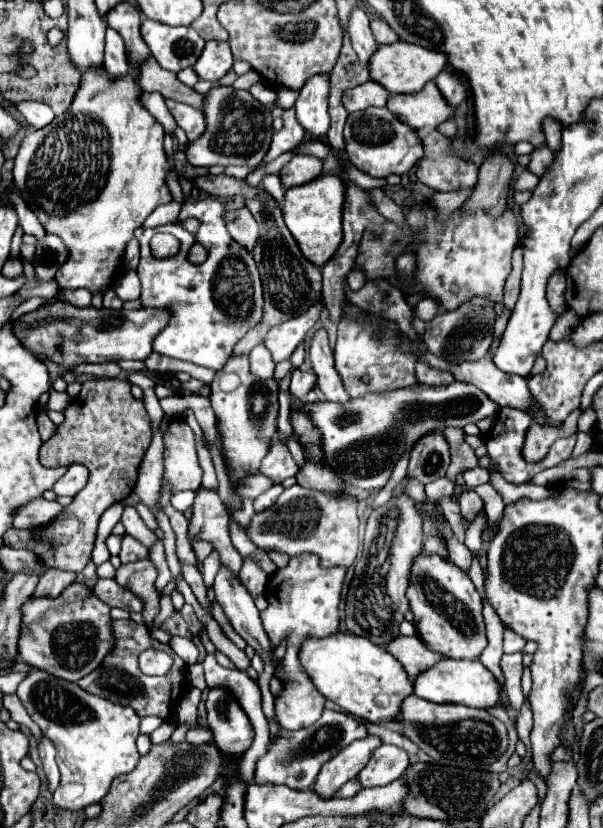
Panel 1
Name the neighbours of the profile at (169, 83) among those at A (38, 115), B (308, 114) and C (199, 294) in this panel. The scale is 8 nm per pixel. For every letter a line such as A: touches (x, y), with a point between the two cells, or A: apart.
A: apart
B: apart
C: apart

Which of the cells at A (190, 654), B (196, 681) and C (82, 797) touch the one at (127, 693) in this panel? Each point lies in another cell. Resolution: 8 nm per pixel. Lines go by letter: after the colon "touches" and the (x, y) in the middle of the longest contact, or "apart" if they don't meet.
A: touches (177, 655)
B: touches (186, 676)
C: touches (108, 699)

